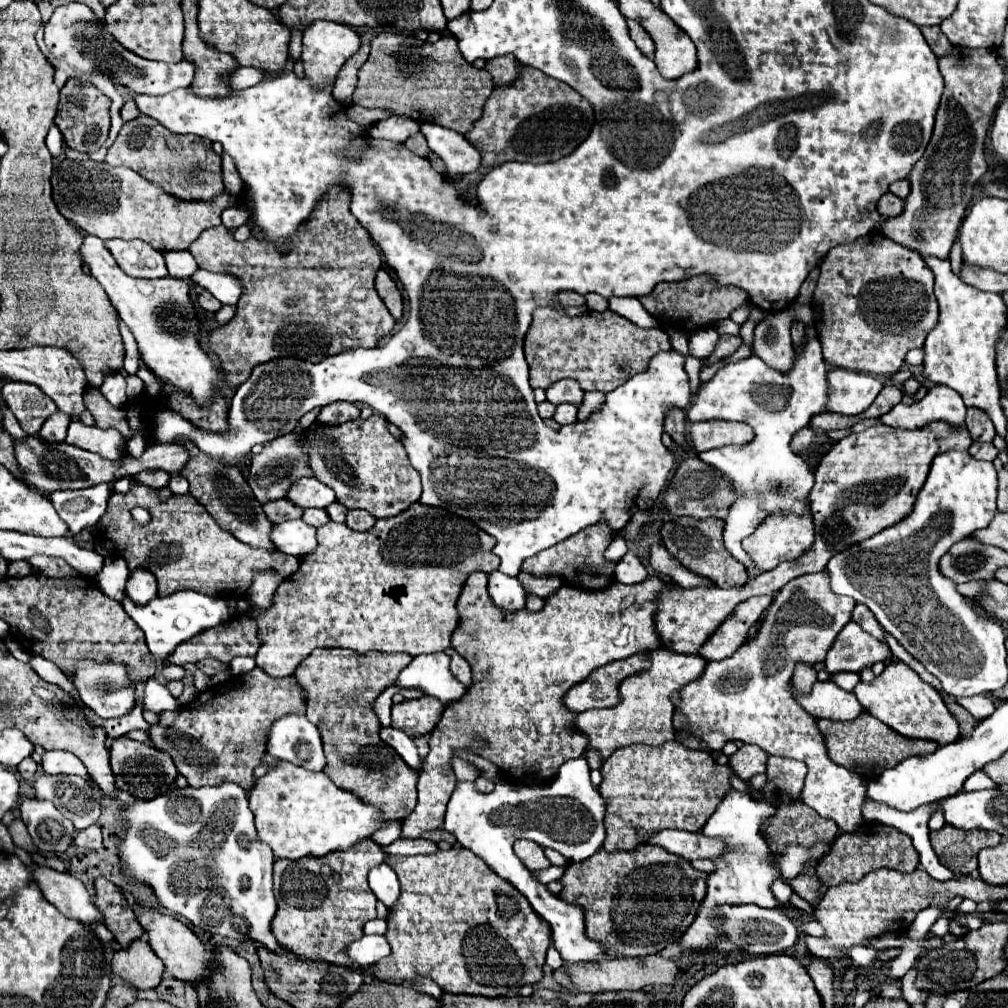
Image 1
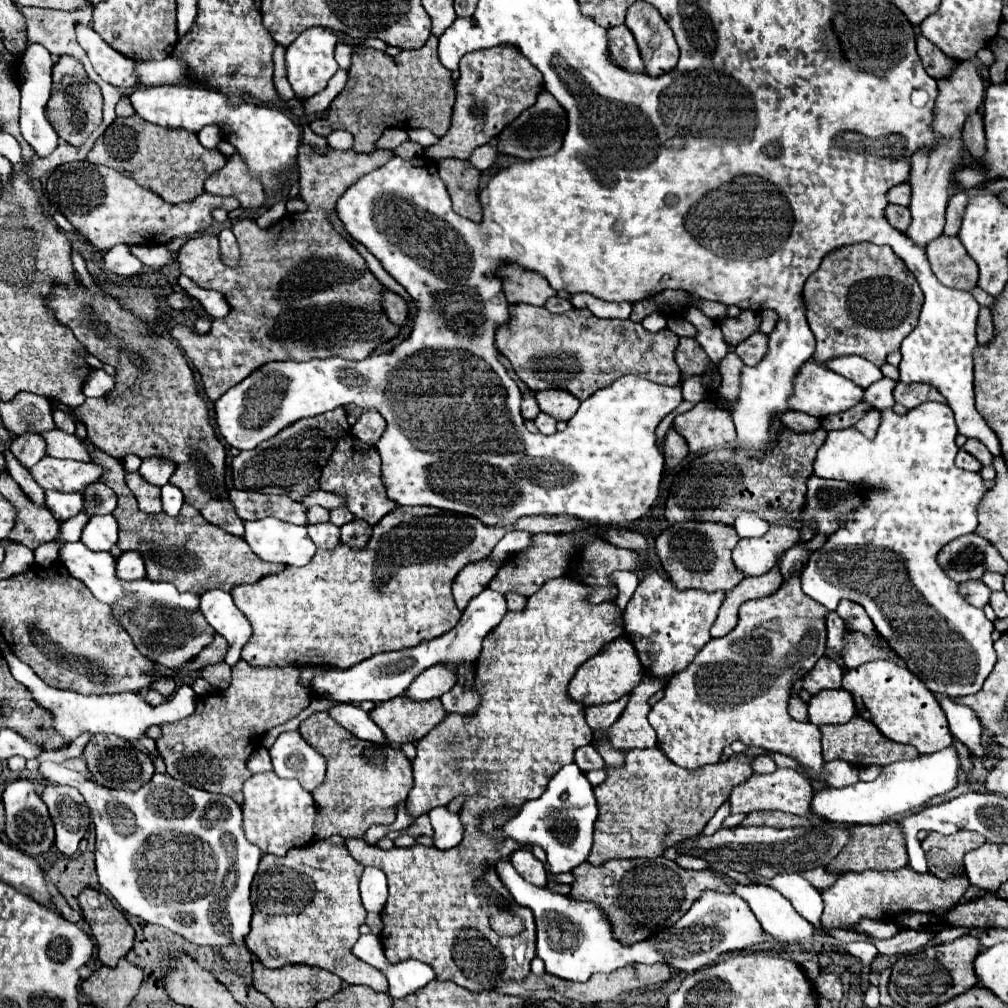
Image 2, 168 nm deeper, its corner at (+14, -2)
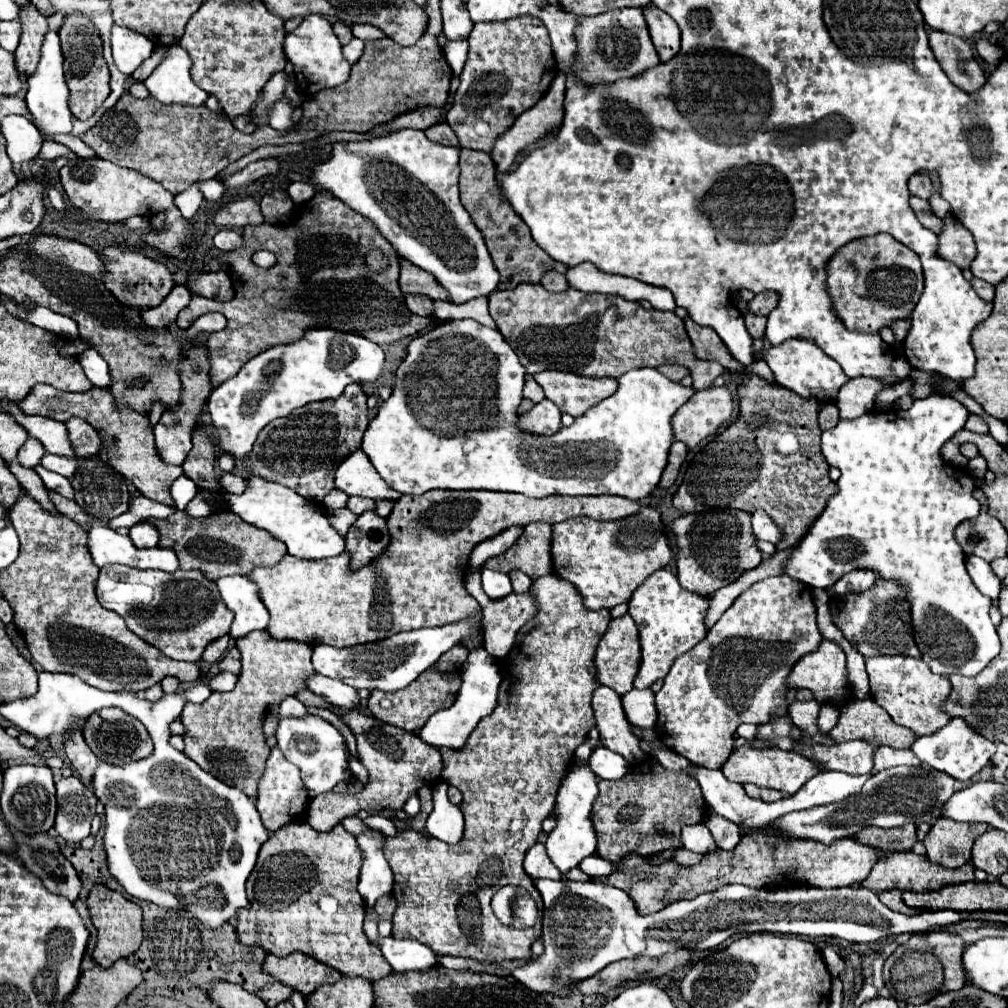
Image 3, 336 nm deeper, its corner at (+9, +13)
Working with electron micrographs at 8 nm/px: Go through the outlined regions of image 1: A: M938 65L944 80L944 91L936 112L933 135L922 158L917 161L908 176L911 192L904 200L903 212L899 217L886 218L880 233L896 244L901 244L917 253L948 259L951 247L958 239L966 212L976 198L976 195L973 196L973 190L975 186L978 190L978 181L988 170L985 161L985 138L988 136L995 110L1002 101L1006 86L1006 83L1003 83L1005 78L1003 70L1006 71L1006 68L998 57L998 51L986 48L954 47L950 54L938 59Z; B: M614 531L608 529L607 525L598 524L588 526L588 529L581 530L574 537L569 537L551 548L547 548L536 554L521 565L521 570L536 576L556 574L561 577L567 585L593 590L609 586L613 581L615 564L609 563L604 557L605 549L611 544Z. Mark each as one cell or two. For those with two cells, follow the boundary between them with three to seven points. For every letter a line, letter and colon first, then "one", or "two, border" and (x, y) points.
A: one
B: one

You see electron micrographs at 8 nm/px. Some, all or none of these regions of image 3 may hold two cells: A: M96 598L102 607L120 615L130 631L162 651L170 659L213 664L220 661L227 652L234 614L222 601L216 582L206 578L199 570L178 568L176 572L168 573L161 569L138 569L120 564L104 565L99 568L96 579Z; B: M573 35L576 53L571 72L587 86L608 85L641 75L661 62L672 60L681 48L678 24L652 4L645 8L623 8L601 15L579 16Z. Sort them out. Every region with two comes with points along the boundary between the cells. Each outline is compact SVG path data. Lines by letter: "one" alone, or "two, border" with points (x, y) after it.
A: two, border (228, 635), (224, 634), (215, 638), (203, 650), (200, 657), (201, 660)
B: two, border (643, 8), (642, 11), (651, 43), (655, 48), (657, 57), (661, 61)

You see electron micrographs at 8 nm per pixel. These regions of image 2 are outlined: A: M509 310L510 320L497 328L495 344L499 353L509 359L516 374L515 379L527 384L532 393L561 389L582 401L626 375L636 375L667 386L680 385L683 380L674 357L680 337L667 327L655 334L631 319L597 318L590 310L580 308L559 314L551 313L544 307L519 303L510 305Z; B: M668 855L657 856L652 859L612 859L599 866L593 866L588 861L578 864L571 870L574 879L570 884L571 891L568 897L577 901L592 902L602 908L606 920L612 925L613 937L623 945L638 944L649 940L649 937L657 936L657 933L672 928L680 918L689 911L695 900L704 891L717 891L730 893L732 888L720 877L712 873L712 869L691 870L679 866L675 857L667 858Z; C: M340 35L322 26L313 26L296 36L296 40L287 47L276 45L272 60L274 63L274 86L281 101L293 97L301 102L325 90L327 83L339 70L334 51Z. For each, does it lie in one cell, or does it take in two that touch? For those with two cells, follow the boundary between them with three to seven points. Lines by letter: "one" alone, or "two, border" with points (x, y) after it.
A: one
B: one
C: two, border (286, 47), (284, 53), (286, 77), (294, 96)

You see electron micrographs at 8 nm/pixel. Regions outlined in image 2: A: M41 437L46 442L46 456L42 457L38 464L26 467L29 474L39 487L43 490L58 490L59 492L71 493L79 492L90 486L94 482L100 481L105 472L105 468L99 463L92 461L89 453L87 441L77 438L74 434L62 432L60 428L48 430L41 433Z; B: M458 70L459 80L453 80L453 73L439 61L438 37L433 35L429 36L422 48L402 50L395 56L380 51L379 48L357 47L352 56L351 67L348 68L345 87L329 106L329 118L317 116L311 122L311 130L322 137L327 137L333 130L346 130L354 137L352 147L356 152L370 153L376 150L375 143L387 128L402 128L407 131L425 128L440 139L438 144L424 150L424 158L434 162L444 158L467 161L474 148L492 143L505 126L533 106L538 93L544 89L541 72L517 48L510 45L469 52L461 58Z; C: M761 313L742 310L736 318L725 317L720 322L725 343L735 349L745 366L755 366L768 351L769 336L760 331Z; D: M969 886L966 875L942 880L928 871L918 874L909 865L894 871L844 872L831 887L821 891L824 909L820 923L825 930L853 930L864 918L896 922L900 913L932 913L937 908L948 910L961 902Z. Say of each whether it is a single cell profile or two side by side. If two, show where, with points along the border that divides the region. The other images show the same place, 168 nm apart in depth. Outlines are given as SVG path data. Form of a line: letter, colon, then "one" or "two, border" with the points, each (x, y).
A: two, border (46, 455), (69, 458), (91, 461)
B: two, border (456, 80), (456, 96), (452, 108), (451, 122), (440, 139)
C: two, border (759, 331), (754, 331), (735, 348)
D: one

